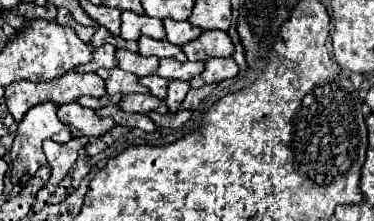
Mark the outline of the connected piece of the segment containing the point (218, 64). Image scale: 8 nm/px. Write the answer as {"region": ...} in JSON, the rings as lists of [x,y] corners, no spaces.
{"region":[[[232,57],[226,59],[208,59],[204,71],[190,81],[190,87],[202,87],[206,83],[220,83],[238,75],[238,65]]]}

